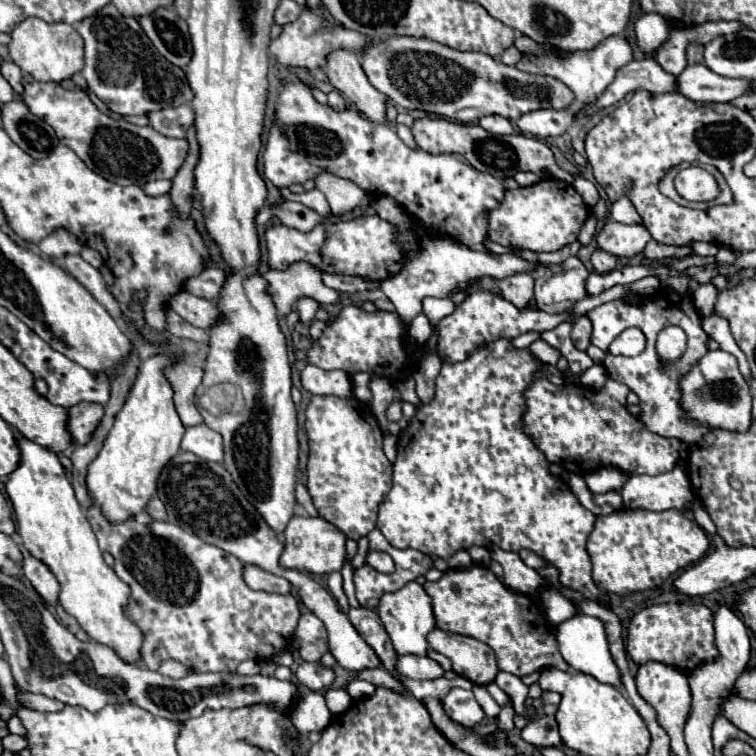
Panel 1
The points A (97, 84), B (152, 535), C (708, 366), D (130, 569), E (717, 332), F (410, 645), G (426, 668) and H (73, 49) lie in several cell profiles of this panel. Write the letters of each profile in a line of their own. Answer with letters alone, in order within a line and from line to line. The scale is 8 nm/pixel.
A
B D
C
E
F
G
H

